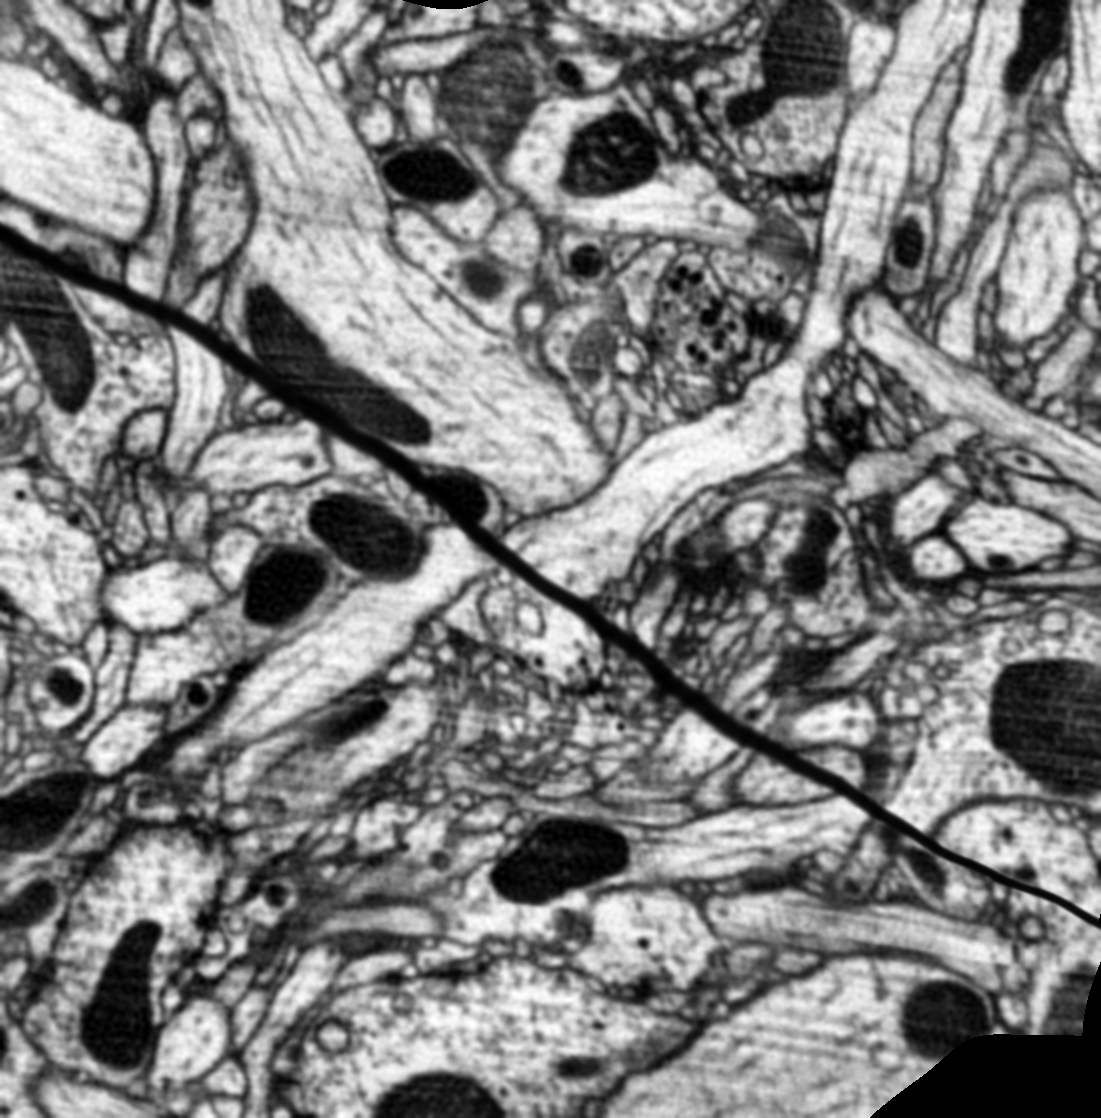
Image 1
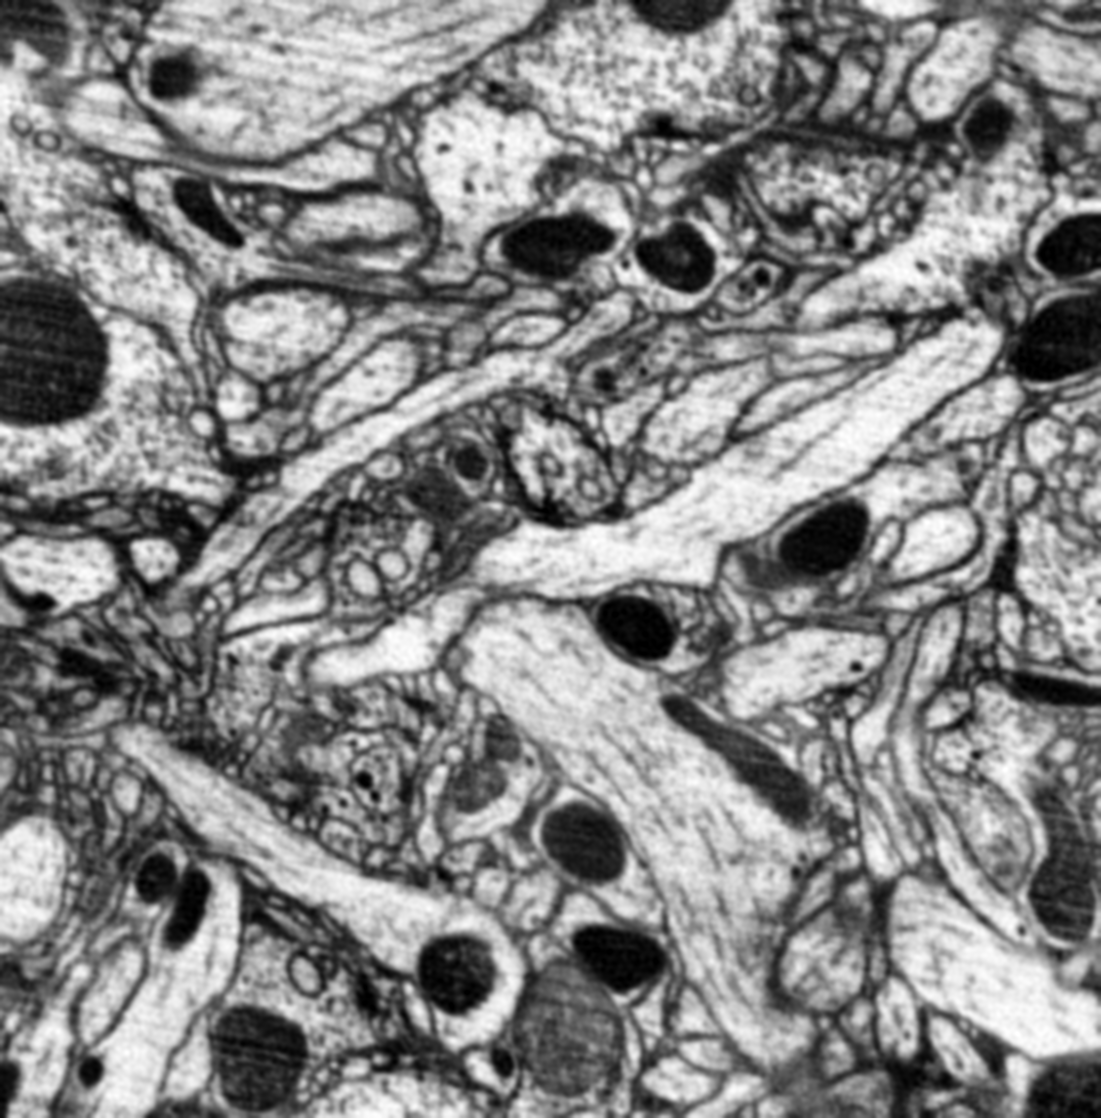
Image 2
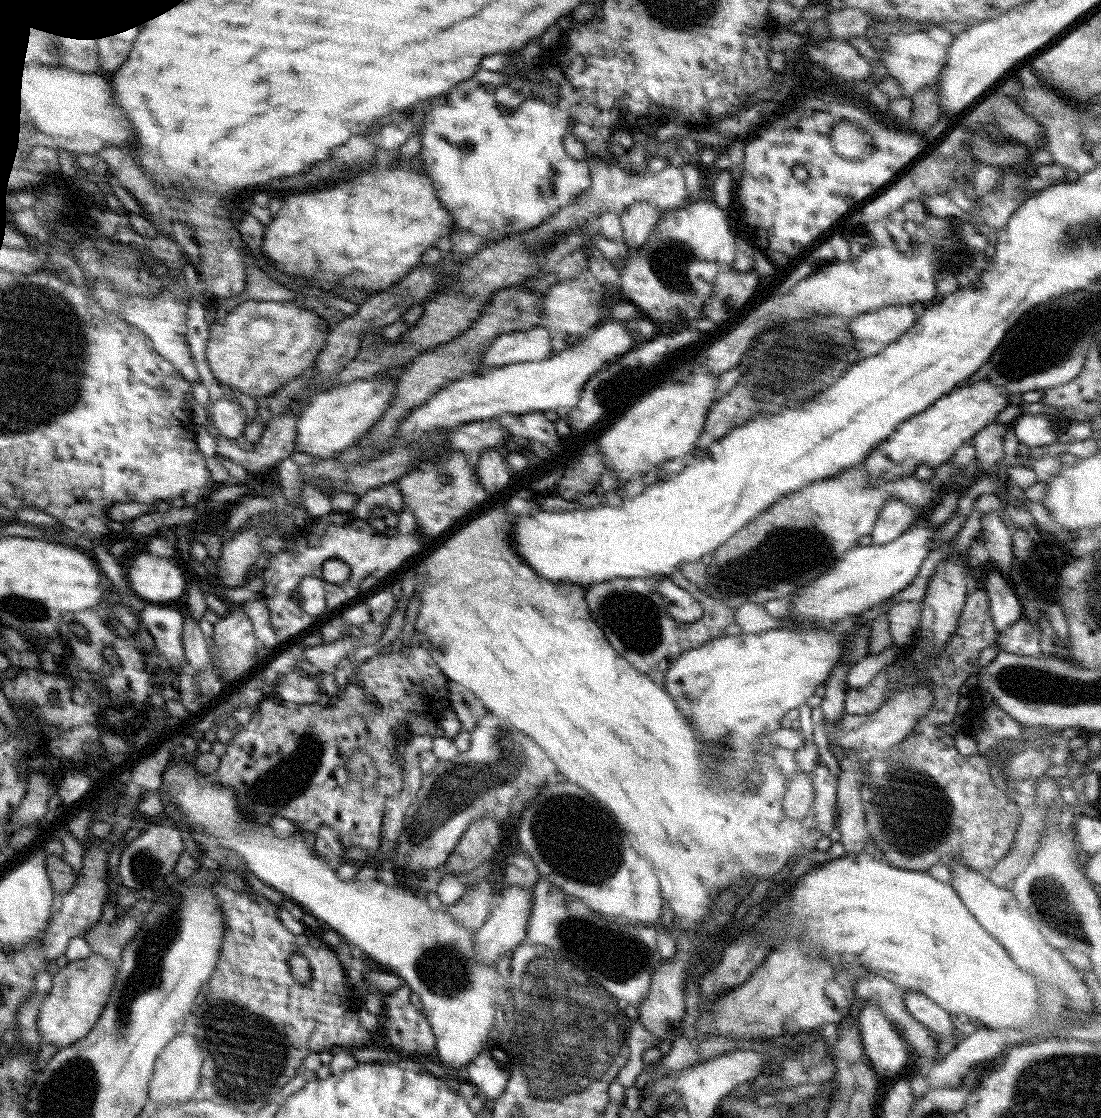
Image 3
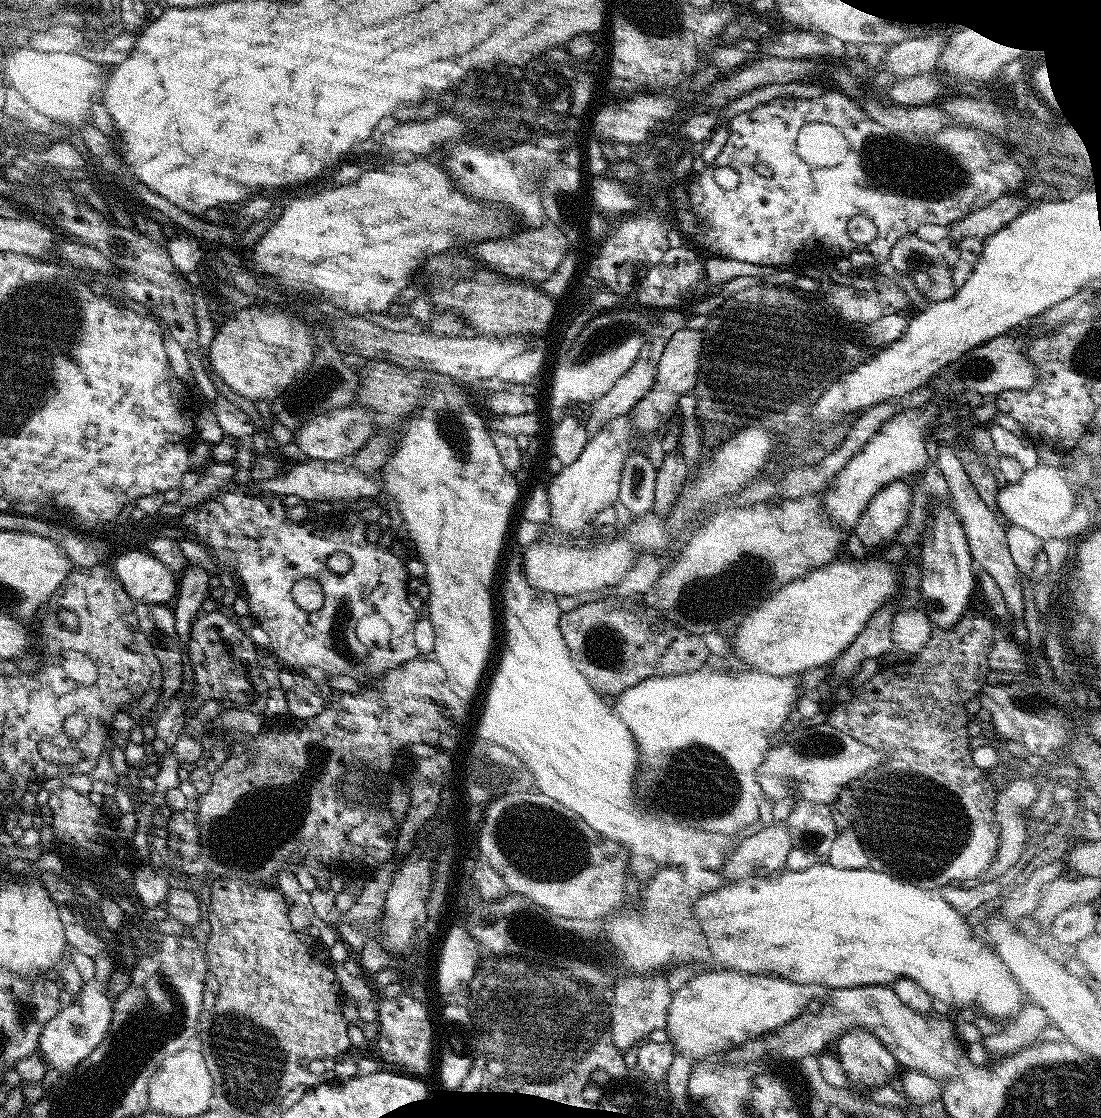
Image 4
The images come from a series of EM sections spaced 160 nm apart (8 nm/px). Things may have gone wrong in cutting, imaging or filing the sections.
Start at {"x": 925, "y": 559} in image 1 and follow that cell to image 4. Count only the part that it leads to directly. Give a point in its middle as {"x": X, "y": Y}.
{"x": 148, "y": 581}

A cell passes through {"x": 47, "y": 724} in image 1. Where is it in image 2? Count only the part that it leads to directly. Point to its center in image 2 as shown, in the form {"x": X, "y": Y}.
{"x": 1044, "y": 439}

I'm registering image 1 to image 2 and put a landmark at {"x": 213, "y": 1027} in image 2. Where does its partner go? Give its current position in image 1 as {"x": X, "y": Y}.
{"x": 855, "y": 76}

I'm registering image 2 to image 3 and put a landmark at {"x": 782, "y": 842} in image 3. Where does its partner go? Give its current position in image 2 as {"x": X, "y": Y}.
{"x": 784, "y": 845}

